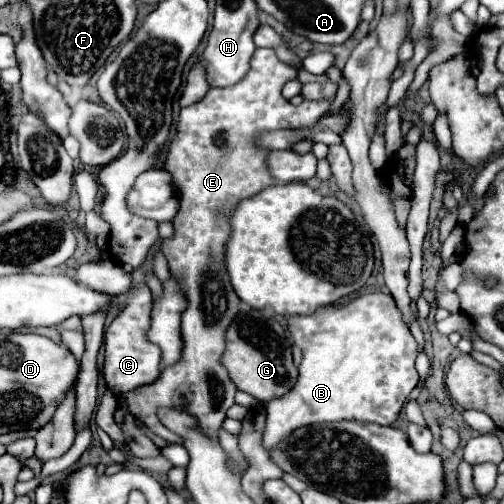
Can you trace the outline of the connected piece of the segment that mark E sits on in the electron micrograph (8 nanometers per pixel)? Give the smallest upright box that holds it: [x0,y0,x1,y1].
[122,49,331,443]

